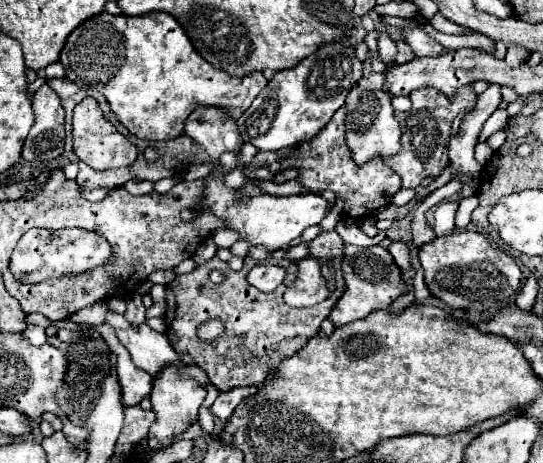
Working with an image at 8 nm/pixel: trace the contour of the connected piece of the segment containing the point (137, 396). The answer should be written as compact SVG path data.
M107 324L95 326L95 332L99 332L109 342L111 352L117 354L117 374L119 374L119 382L123 386L123 404L125 406L137 406L143 398L147 398L151 394L153 376L139 370L131 362L129 352L125 352L125 348L115 340L115 334Z

